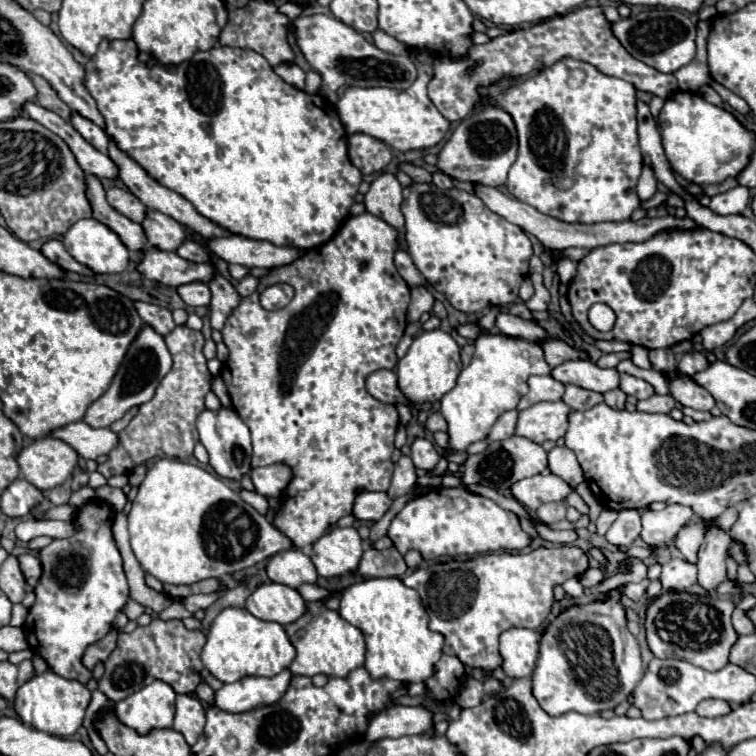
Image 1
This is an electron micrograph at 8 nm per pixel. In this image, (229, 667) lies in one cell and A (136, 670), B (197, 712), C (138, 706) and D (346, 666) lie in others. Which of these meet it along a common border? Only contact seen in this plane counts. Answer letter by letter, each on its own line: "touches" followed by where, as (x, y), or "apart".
A: touches (200, 653)
B: apart
C: apart
D: touches (295, 651)

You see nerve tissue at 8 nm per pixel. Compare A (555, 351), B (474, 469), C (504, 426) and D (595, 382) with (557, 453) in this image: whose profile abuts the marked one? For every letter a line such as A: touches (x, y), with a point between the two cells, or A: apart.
A: apart
B: touches (547, 460)
C: apart
D: apart

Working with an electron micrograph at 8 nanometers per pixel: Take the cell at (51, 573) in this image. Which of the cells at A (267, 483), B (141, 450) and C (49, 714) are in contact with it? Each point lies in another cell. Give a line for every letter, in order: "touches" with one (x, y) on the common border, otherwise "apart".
A: apart
B: apart
C: touches (66, 677)

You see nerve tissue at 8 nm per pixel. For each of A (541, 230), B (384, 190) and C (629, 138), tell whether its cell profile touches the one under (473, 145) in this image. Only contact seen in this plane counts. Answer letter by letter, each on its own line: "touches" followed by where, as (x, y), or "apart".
A: touches (487, 185)
B: apart
C: touches (515, 132)

